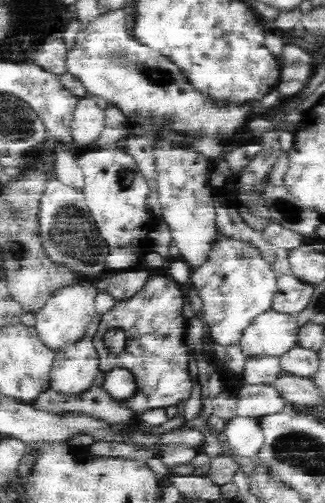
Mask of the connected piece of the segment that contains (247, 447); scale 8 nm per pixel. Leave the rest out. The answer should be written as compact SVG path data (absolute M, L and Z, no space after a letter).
M235 415L227 421L224 433L227 446L245 458L252 458L255 453L259 452L264 441L263 431L257 419L253 417Z

